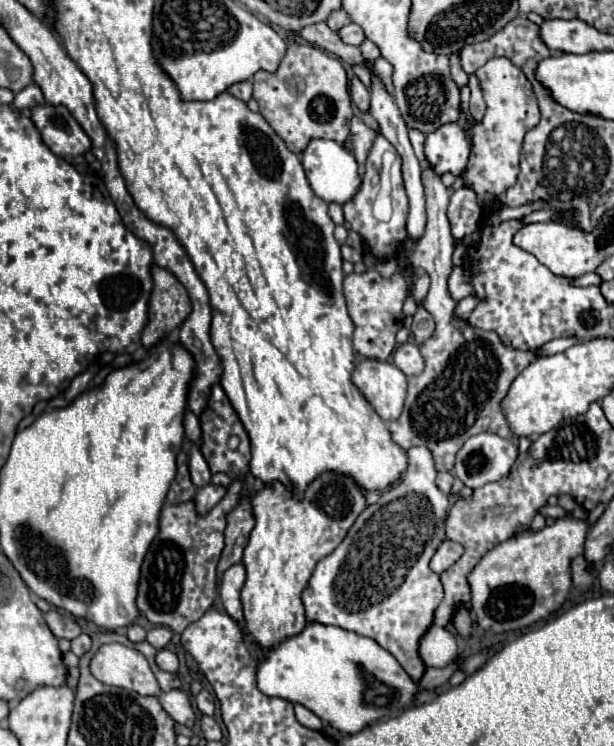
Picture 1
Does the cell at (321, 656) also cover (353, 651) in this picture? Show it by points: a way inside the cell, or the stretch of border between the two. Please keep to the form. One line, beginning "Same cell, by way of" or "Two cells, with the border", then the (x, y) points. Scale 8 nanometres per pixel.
Same cell, by way of (337, 657)

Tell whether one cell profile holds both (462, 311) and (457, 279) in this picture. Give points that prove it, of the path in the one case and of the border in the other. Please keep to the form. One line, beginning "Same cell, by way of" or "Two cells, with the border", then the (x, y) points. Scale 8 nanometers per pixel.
Two cells, with the border (457, 303), (460, 300), (462, 300), (462, 298), (467, 298), (468, 296), (472, 295)

